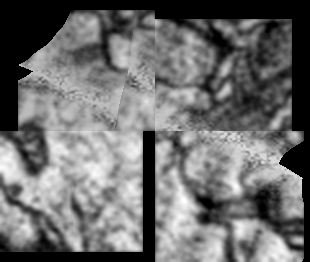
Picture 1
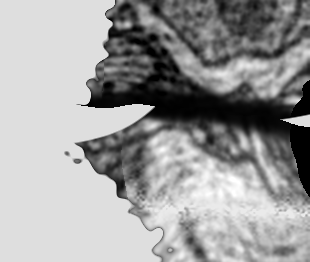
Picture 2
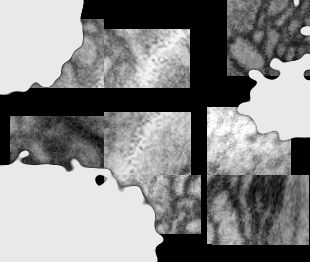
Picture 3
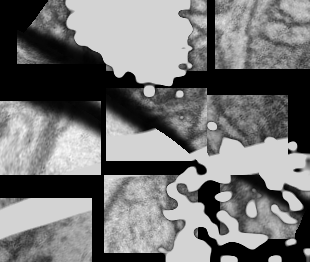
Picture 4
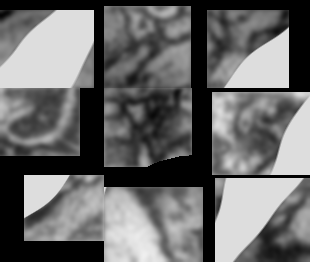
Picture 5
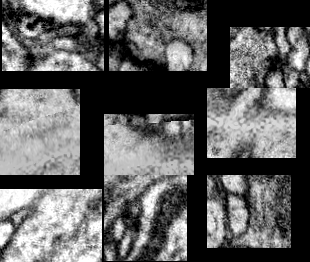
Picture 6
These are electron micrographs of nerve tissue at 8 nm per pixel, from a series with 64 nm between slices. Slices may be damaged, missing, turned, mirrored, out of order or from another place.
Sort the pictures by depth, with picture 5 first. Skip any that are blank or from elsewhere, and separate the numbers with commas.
5, 6, 4, 2, 3, 1

